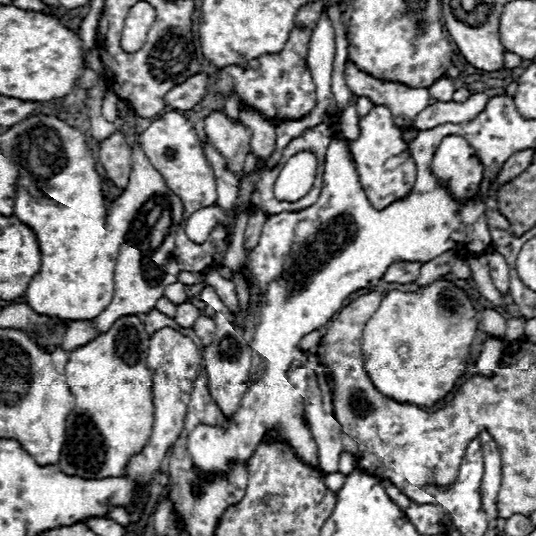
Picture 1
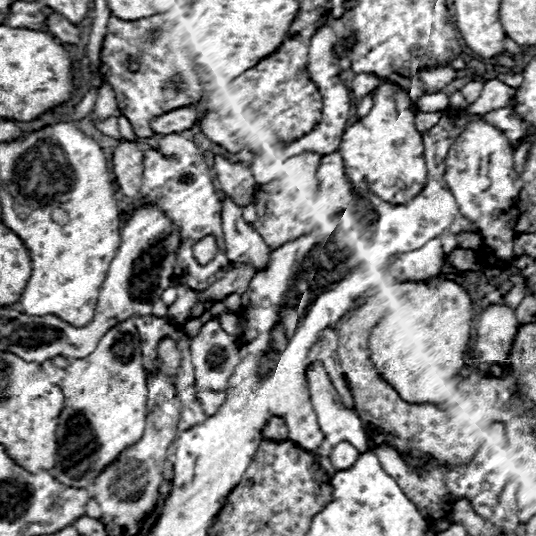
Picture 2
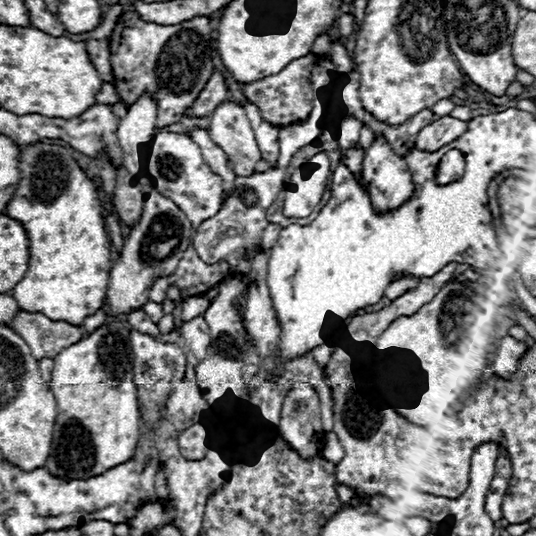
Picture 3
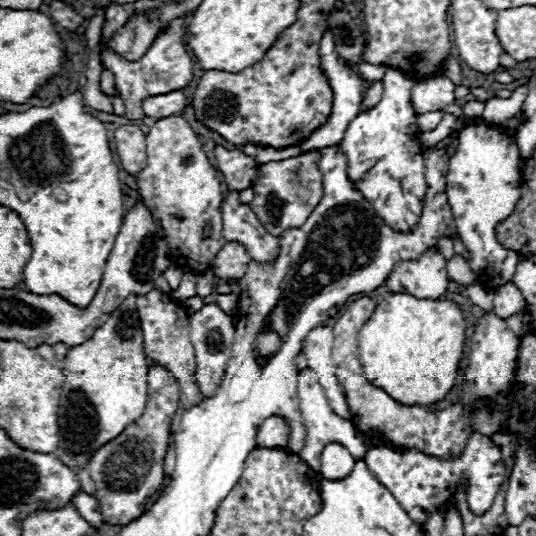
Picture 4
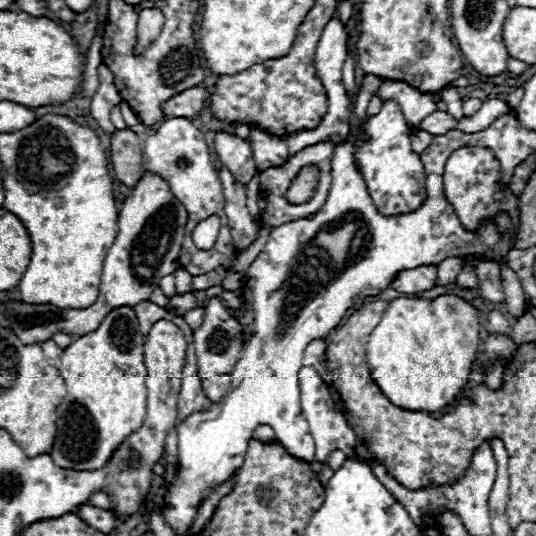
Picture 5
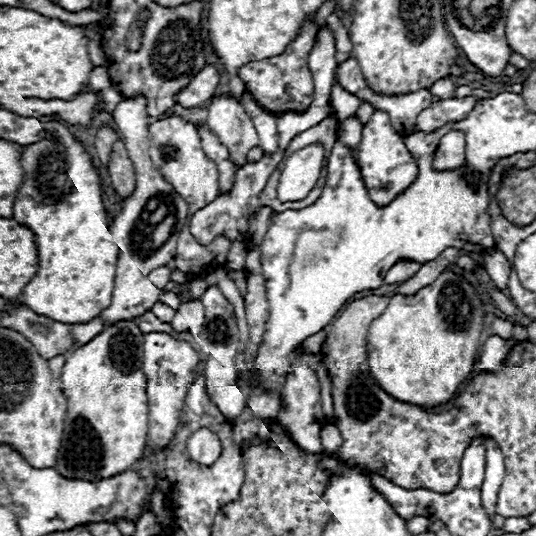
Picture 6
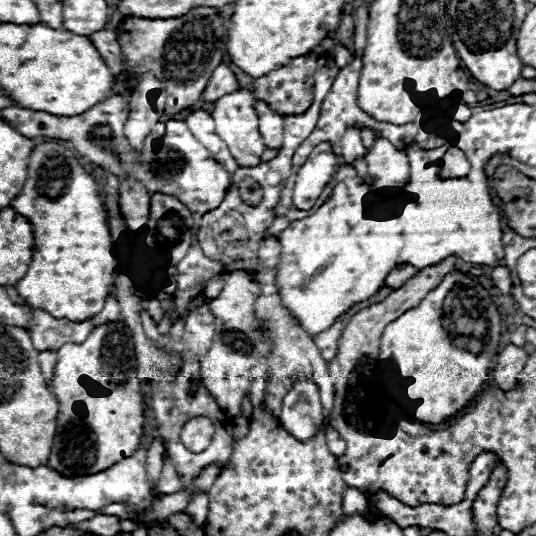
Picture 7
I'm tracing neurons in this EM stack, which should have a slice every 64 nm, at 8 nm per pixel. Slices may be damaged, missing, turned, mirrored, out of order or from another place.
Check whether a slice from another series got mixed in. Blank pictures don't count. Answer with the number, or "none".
none

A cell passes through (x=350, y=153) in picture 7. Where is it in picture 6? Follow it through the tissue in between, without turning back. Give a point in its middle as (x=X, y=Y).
(x=346, y=106)

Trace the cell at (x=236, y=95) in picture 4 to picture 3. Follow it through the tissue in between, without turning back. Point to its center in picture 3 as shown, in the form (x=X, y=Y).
(x=287, y=98)

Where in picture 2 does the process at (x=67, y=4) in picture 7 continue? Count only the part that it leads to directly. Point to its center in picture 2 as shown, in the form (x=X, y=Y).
(x=69, y=0)

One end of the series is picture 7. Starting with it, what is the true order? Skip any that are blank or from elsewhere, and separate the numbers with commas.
7, 3, 6, 1, 5, 2, 4

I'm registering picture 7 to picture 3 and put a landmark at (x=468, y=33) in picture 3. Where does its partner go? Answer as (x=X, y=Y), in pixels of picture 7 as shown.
(x=471, y=26)

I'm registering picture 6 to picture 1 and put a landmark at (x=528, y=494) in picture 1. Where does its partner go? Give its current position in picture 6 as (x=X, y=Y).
(x=530, y=493)

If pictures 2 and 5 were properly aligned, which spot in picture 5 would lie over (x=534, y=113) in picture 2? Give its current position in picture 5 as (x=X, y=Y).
(x=534, y=130)

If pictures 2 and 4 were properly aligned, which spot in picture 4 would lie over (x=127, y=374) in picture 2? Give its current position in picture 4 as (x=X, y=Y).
(x=127, y=357)

